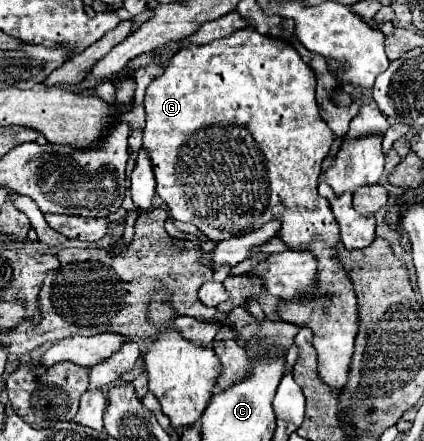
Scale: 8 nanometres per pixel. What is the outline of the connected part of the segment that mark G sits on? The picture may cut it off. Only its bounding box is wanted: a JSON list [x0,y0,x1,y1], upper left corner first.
[141,27,357,389]

